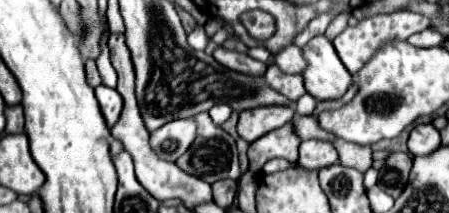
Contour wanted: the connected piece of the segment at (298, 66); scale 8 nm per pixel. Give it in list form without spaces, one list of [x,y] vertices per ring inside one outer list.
[[[295,45],[283,48],[275,56],[275,64],[287,74],[301,74],[307,68],[307,60],[303,58],[303,50]]]

